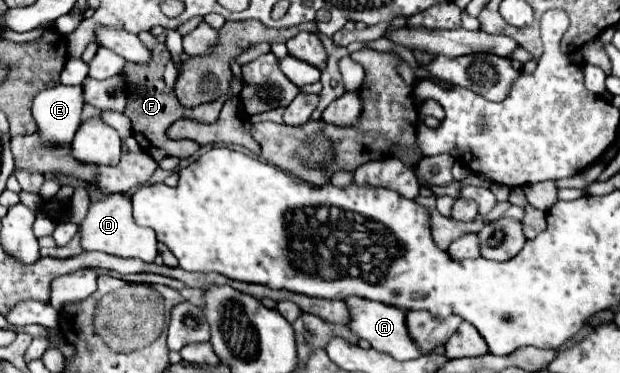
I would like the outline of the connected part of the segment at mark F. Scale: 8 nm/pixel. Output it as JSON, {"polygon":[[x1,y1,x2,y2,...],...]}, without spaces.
{"polygon":[[148,31,142,33,142,43,152,51,152,61,148,65,138,65,138,63,126,63,124,67,124,75,128,77,128,83,130,83,130,101,128,101,128,107,124,111,126,117,130,117,132,121,132,131,134,131,134,137,136,141,140,143,142,151,146,151,156,163,160,163,162,159,170,157,170,155,176,155,180,159,188,159,192,157,200,145,196,141,172,141,166,137,166,129,178,121,178,119,194,119,194,121,200,121,200,123,214,123,220,115,220,109,224,105,224,99,218,99,214,103,204,103,204,105,198,105,194,109,186,109,178,103,178,97,174,95,174,91,170,87,166,87,162,75,164,75,164,69,166,69,166,63,170,61,170,53,168,49,156,39,152,37]]}

